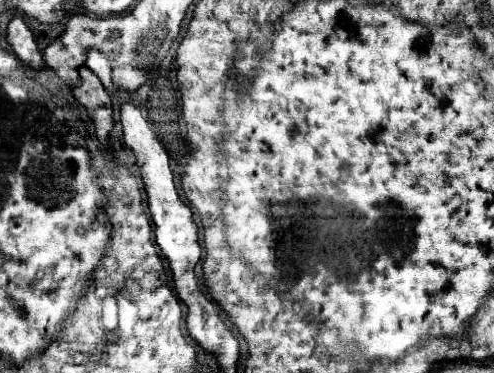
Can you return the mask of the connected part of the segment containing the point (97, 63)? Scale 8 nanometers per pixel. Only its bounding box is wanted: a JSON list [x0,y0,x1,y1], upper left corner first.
[87,51,113,91]

